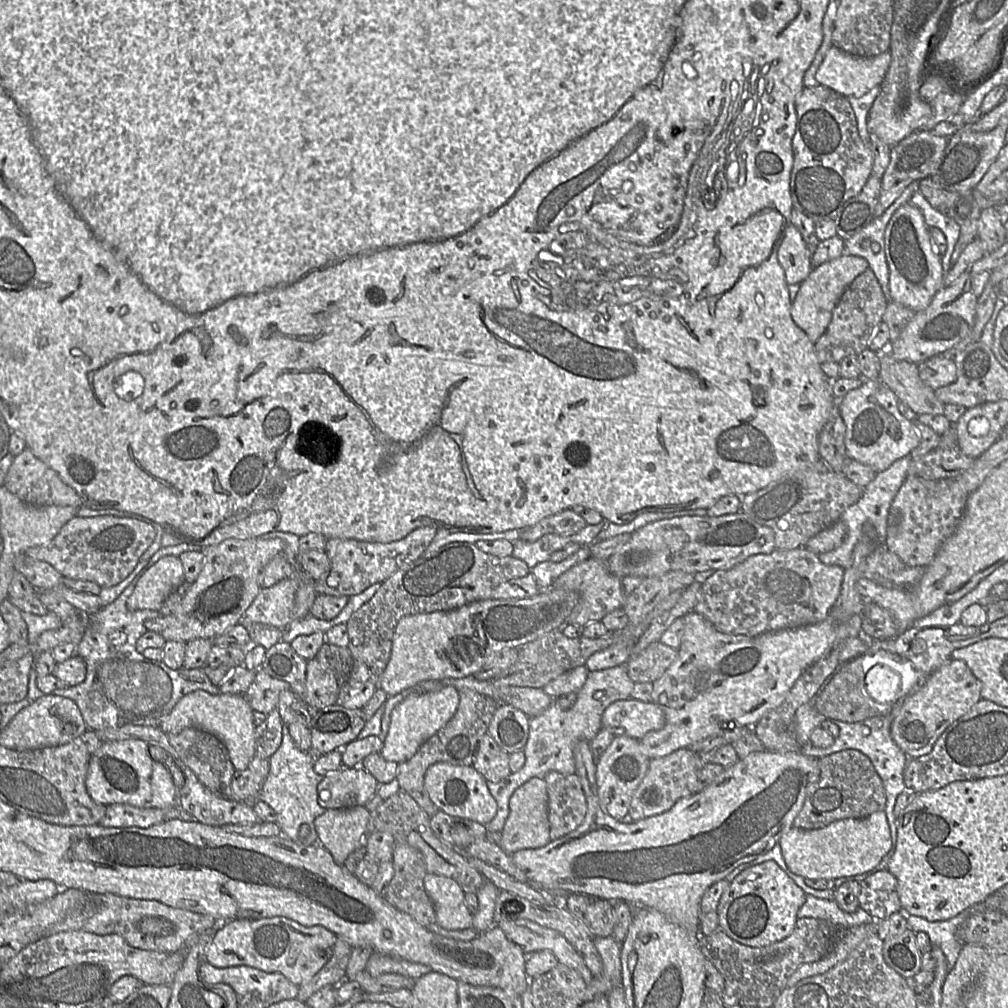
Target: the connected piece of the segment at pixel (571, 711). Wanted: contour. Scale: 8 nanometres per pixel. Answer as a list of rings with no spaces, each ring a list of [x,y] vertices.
[[[625,665],[589,672],[582,688],[576,693],[575,703],[568,708],[560,709],[557,698],[541,714],[530,717],[529,737],[523,749],[525,764],[517,772],[499,782],[488,782],[488,789],[497,802],[495,817],[488,823],[487,830],[501,833],[509,815],[509,800],[514,791],[534,777],[541,777],[557,771],[563,774],[575,774],[574,747],[579,740],[591,741],[601,729],[601,717],[604,710],[617,700],[630,697],[634,682],[630,679]]]

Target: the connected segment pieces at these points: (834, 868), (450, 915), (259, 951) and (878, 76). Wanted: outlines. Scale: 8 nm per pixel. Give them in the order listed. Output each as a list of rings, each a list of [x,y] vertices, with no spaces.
[[[885,811],[864,818],[847,818],[818,829],[792,827],[779,840],[783,858],[791,872],[807,879],[837,879],[862,874],[877,866],[892,848]]]
[[[427,873],[424,888],[434,905],[436,924],[454,931],[473,927],[474,916],[465,904],[465,893],[454,879]]]
[[[285,917],[233,919],[217,923],[204,959],[217,968],[245,965],[267,973],[278,972],[300,986],[324,967],[337,940],[339,938],[323,926],[306,927]]]
[[[830,47],[816,71],[815,79],[847,98],[858,98],[880,86],[892,59],[890,50],[874,57],[857,57]]]

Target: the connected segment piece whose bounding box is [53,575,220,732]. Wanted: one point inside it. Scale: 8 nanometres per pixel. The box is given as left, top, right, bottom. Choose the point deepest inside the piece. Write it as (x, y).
(122, 687)

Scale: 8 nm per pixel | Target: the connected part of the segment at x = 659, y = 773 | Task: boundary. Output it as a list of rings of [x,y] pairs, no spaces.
[[[688,748],[678,749],[671,754],[650,759],[648,771],[633,794],[628,815],[639,821],[670,810],[680,799],[695,794],[698,780],[696,760]]]

